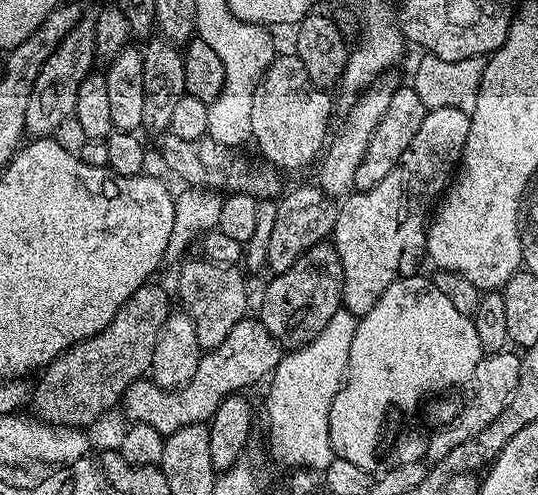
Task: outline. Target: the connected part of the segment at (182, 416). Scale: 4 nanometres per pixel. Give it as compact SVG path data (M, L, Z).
M257 317L241 318L236 328L228 332L220 348L207 350L201 355L199 367L190 382L178 389L158 387L151 380L133 382L120 403L121 409L126 409L131 423L148 424L164 436L188 428L188 424L209 423L216 408L220 408L229 394L245 391L245 386L254 386L257 382L265 383L280 364L283 353L282 345Z

